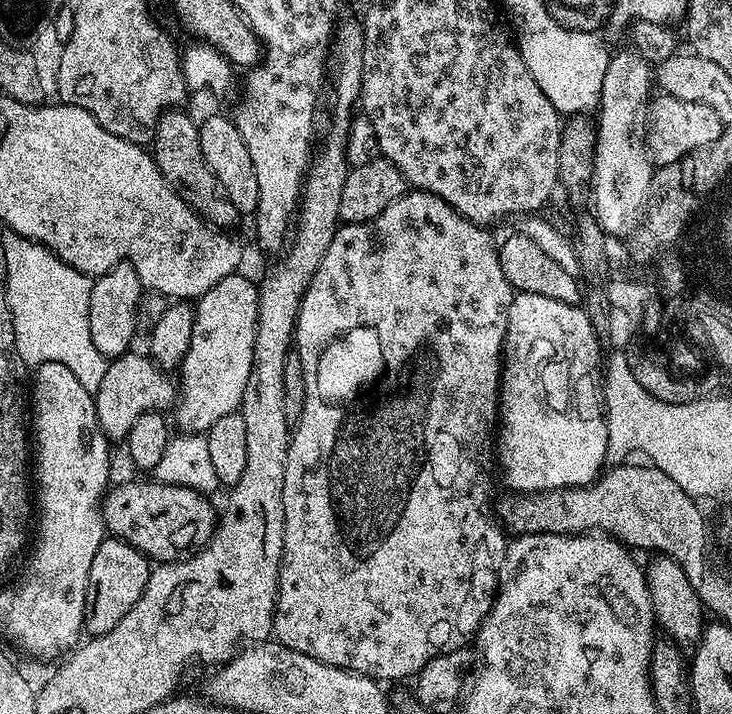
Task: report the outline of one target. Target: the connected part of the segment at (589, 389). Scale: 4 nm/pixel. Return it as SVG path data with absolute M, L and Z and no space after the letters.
M516 292L510 302L508 321L506 322L506 338L502 353L500 370L500 402L498 410L501 416L498 420L498 464L504 467L504 480L512 490L547 490L550 488L579 488L591 484L601 475L605 467L608 431L604 421L604 406L602 403L602 356L600 360L600 344L596 341L596 328L592 320L583 312L583 307L558 302L554 298L542 298L542 294L526 294Z

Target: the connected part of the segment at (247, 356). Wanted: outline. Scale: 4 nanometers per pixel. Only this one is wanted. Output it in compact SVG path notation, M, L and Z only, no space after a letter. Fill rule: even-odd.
M241 274L222 278L218 286L206 290L206 294L195 301L196 317L194 332L190 334L190 350L178 369L178 395L174 405L176 424L184 434L207 434L210 426L218 418L237 411L246 391L246 381L250 379L250 362L254 358L254 334L258 322L258 288Z

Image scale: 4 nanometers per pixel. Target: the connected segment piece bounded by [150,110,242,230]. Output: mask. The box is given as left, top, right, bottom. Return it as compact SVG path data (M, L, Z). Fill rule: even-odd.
M169 110L160 115L156 127L156 136L152 139L150 151L156 157L158 170L166 178L166 182L200 217L217 230L232 230L236 219L242 213L230 202L226 190L222 190L222 182L214 178L210 166L206 166L206 158L202 158L202 142L197 121L191 120L184 110Z

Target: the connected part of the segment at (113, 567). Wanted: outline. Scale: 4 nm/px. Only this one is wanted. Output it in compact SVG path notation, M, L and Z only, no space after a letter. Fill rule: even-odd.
M114 535L104 539L102 546L98 546L98 551L94 553L94 562L90 562L90 578L86 586L84 632L89 637L101 636L114 630L114 626L118 626L118 622L126 618L130 606L134 606L134 602L142 598L149 571L148 557L134 546L130 546L130 542L119 540Z

